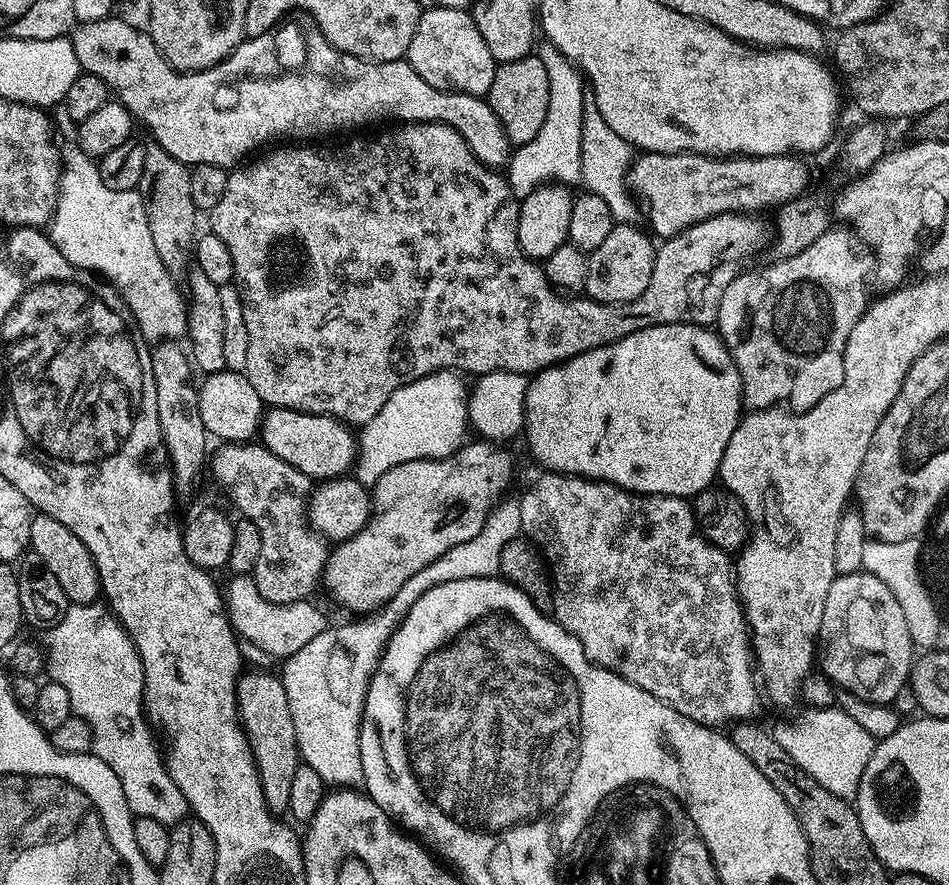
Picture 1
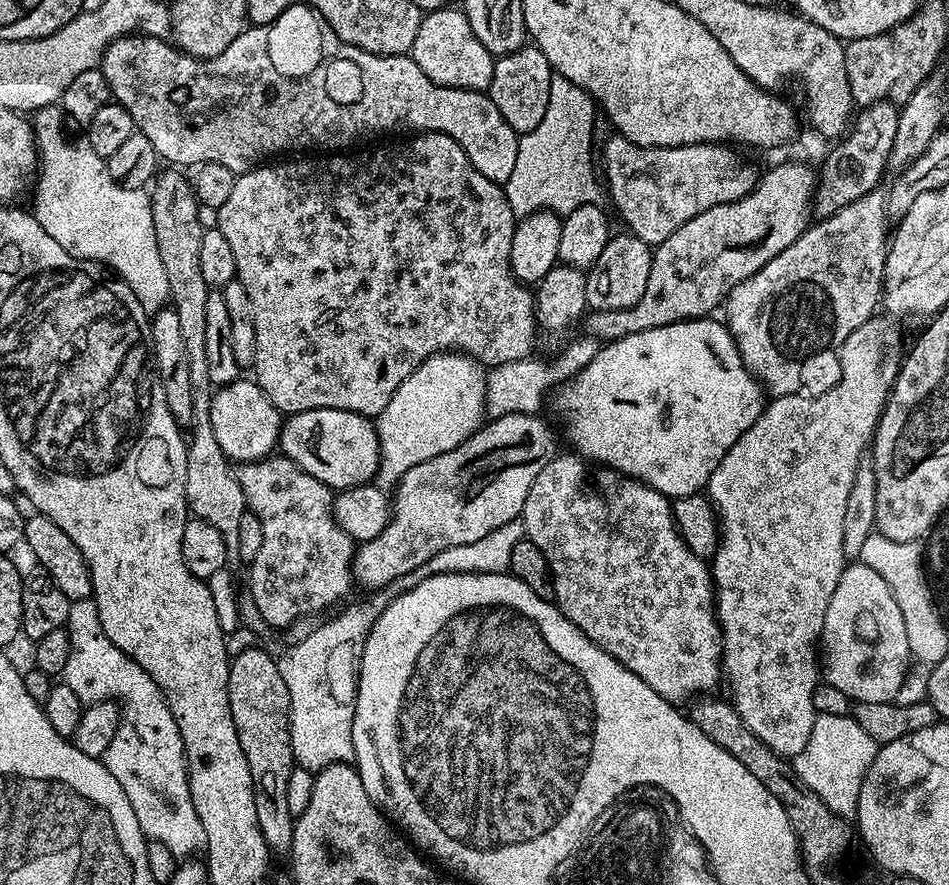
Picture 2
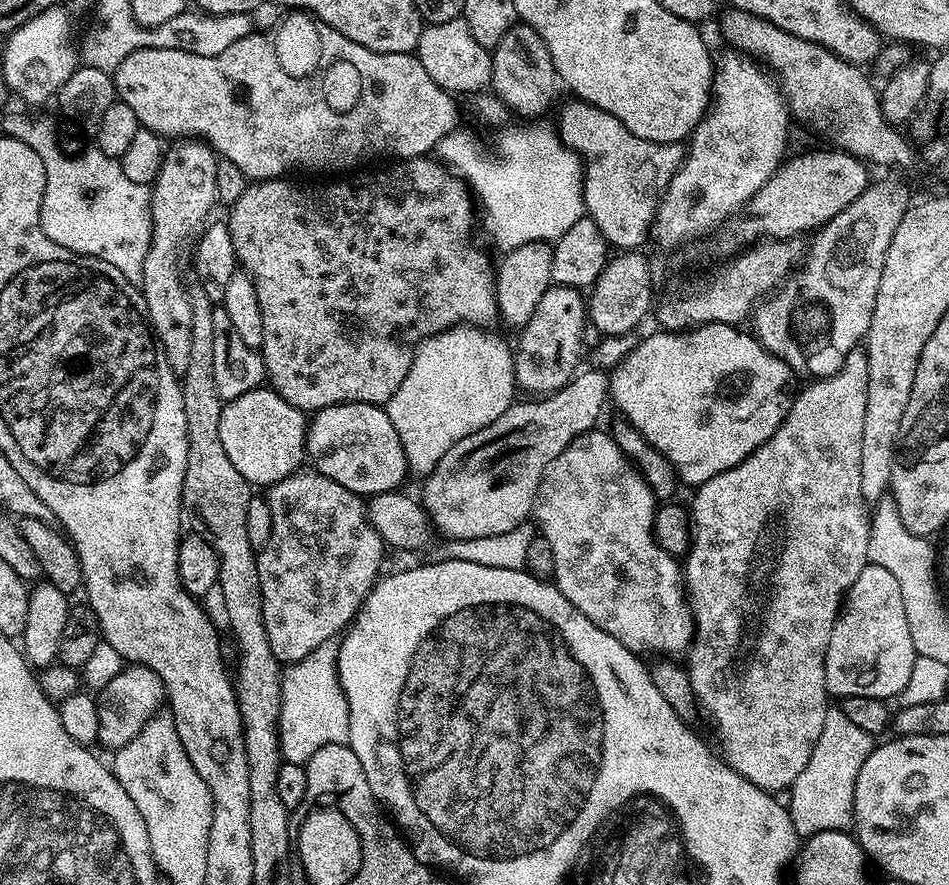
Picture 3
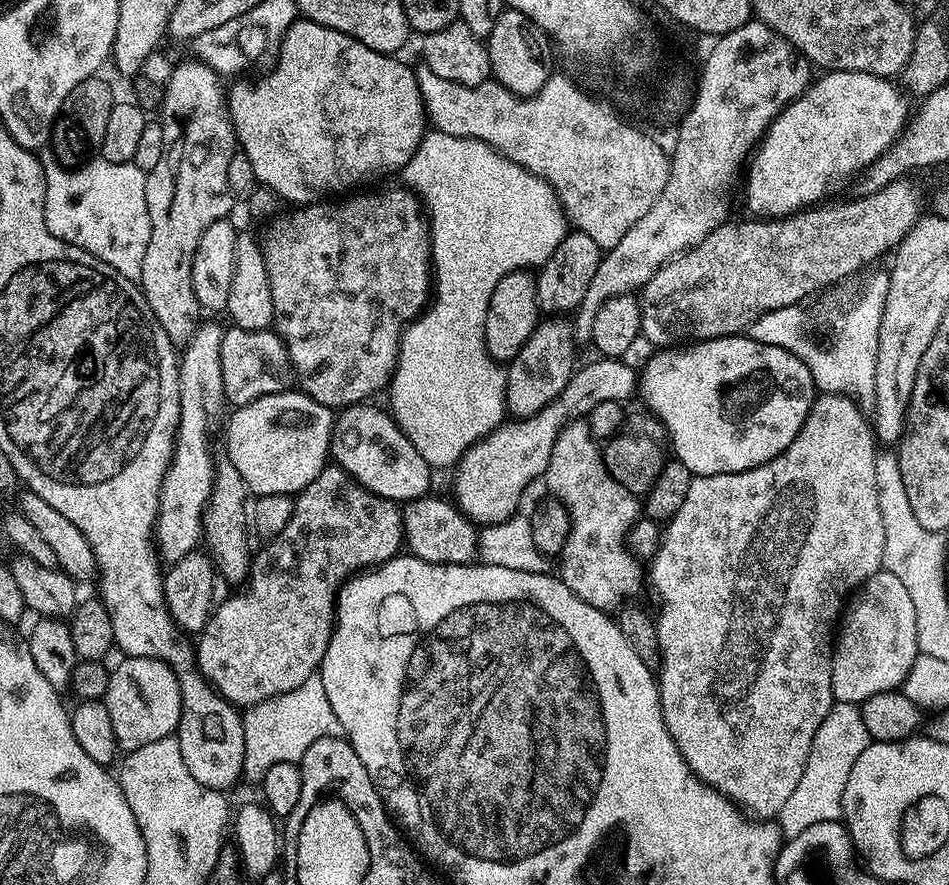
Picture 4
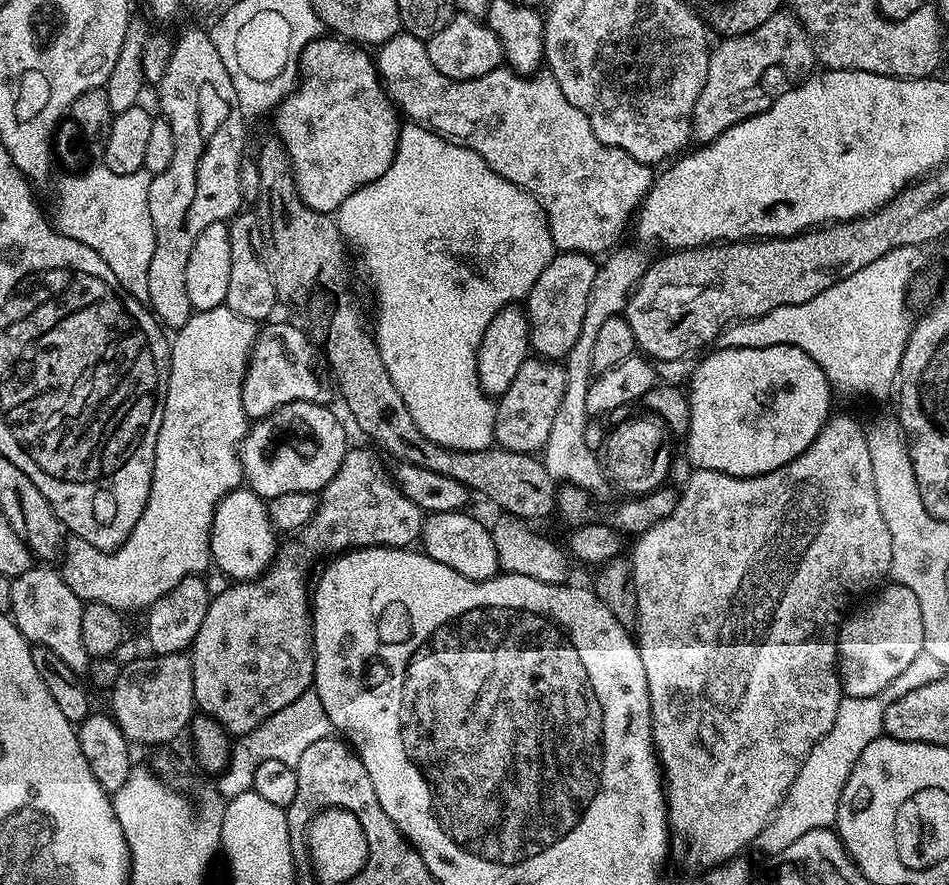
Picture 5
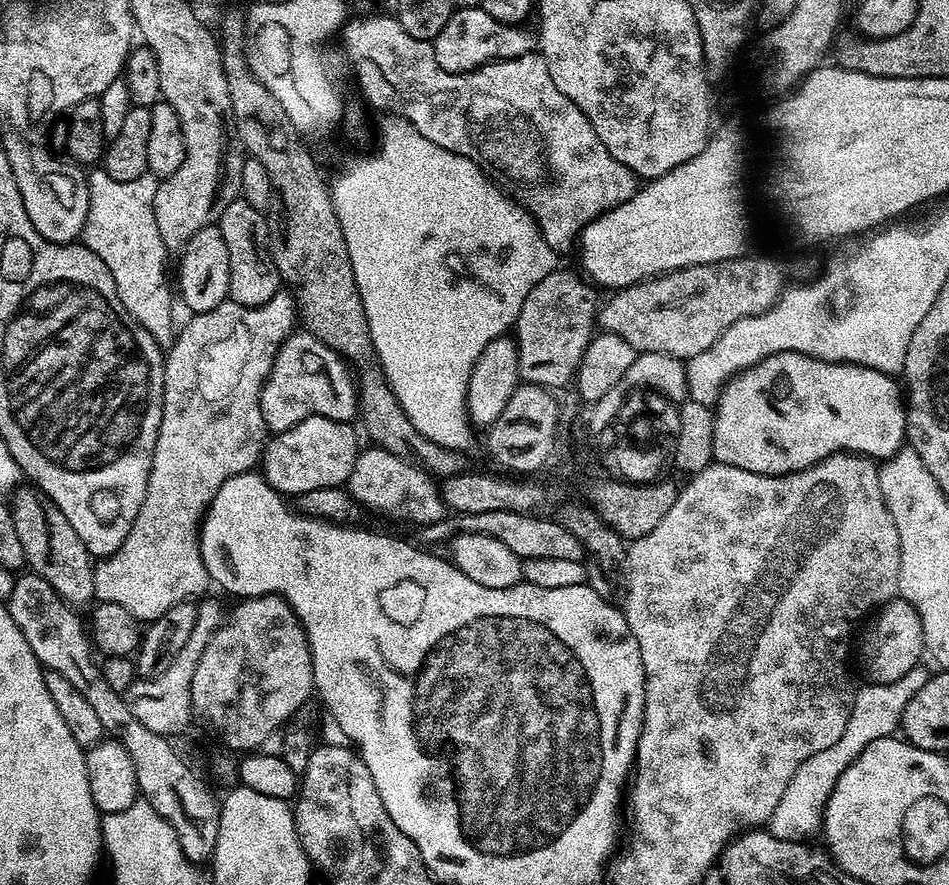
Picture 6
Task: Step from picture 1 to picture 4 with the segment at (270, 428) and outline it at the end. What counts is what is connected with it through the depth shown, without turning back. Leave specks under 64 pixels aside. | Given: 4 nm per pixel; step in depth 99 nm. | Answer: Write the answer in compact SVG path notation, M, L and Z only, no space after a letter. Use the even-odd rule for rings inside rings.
M361 402L345 408L332 425L331 459L346 474L350 474L366 490L387 500L407 502L429 495L434 470L414 450L414 442L392 419L387 411L375 408L375 403Z

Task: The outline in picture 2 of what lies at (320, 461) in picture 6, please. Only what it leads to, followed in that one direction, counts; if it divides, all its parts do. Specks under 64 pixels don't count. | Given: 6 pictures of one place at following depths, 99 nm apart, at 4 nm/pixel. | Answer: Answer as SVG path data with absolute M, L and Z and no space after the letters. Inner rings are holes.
M238 378L234 382L217 387L210 402L210 426L214 426L214 438L218 438L218 446L232 462L247 462L249 460L263 460L265 456L273 455L280 442L280 425L282 413L266 398L266 394L257 386L255 379Z

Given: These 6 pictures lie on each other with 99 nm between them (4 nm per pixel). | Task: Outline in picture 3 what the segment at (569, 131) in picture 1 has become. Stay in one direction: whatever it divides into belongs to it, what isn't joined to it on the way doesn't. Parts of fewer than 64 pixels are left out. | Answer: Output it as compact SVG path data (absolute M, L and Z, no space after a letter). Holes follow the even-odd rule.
M516 128L512 140L500 148L500 156L488 156L484 144L472 132L457 130L446 134L438 145L438 156L474 193L484 207L484 228L488 236L501 248L501 253L513 252L518 246L554 242L574 226L584 215L584 166L579 156L567 148L559 135L548 128Z

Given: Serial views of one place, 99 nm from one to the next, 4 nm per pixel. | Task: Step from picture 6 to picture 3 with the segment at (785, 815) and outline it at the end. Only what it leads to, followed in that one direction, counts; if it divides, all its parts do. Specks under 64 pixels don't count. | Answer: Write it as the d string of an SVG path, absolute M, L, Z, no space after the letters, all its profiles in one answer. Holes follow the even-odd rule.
M829 707L822 722L822 734L818 734L818 742L810 754L810 762L806 762L806 770L798 774L790 789L792 797L786 800L786 807L788 813L792 815L797 837L807 838L826 830L847 832L853 827L854 786L858 782L858 770L862 770L862 762L866 762L873 747L873 737L868 736L866 730L854 726L854 722L850 722L850 718L846 718L846 714L842 714L839 707Z

